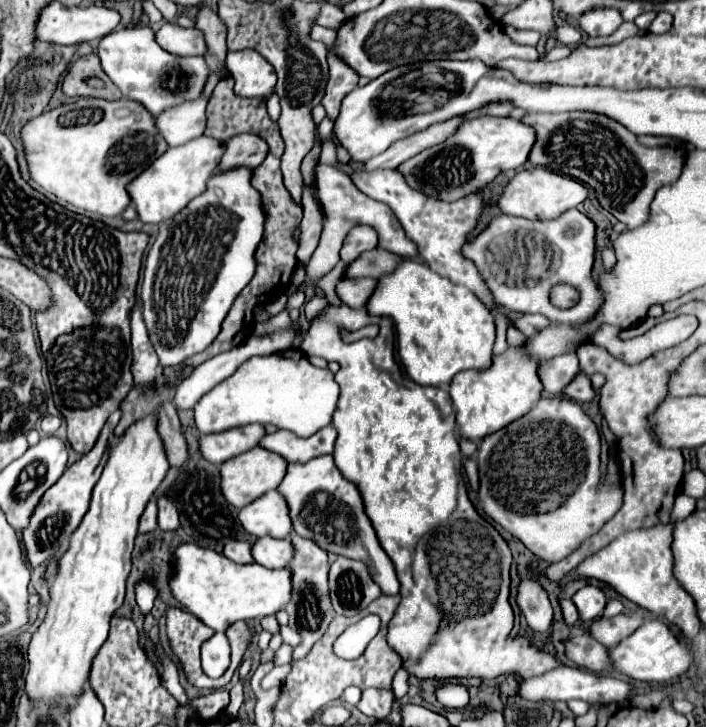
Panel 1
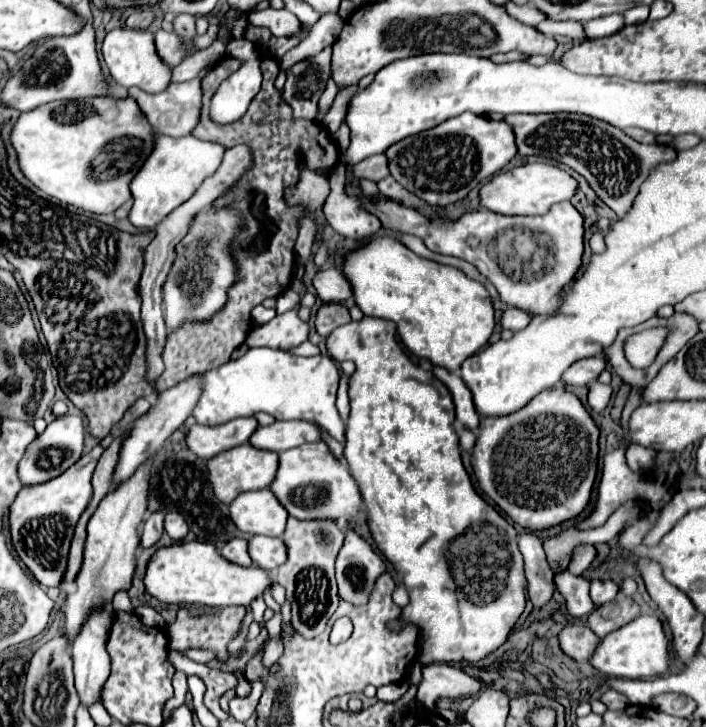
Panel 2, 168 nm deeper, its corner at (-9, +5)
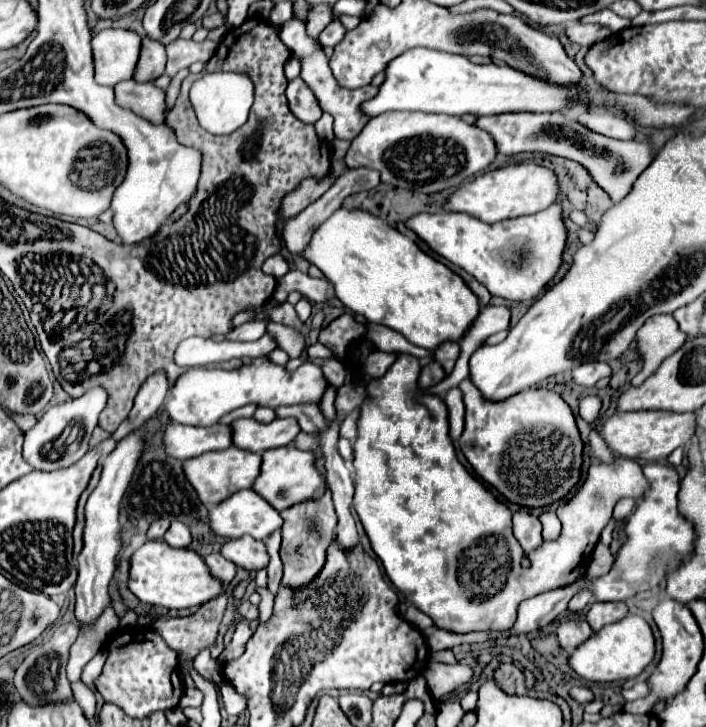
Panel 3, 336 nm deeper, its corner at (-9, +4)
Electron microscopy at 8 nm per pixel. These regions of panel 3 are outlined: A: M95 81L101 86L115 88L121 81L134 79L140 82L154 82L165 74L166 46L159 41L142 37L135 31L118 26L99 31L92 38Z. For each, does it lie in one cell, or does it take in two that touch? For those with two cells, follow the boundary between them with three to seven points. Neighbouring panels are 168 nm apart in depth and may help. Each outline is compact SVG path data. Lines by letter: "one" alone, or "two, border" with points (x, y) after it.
A: two, border (143, 37), (141, 39), (137, 64), (133, 70), (134, 78)

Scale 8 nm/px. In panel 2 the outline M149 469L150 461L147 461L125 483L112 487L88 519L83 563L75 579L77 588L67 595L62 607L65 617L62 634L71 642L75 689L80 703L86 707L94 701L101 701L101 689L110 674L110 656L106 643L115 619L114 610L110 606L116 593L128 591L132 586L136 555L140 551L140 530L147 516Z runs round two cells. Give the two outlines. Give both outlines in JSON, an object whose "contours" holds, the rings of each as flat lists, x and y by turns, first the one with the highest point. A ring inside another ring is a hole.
{"contours":[[[147,461,125,483,112,487,88,519,83,563,75,579,77,588,67,595,62,607,65,617,62,634,70,642,77,636,91,611,98,607,110,607,116,593,121,590,128,591,132,586,136,555,140,551,140,530,147,516,146,491,149,488,149,469,150,461]],[[108,606,96,608,91,611,87,620,84,620,79,633,70,643,75,689,77,689,80,703,86,707,94,701,101,701,101,689,104,688,110,674,110,656,106,650,106,643,114,619,112,608]]]}

